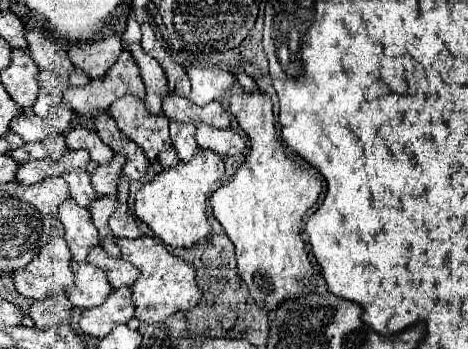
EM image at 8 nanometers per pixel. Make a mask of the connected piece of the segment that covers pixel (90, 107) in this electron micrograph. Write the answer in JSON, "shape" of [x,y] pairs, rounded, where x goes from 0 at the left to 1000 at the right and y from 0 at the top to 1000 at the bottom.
{"shape":[[[274,143],[252,160],[222,223],[192,229],[175,252],[150,246],[137,264],[137,292],[145,292],[162,327],[197,327],[231,315],[248,281],[269,269],[308,281],[308,235],[295,183]]]}

